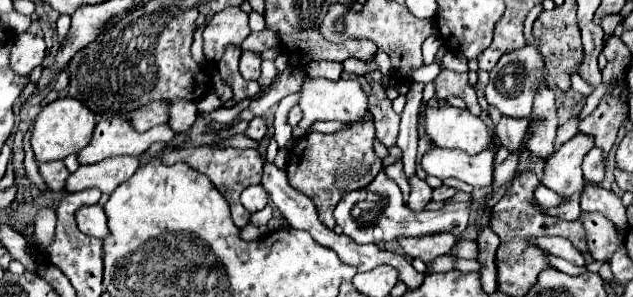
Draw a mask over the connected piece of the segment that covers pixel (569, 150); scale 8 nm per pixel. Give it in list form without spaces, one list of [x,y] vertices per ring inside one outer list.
[[[574,135],[570,141],[560,145],[560,149],[546,161],[542,185],[570,197],[580,191],[584,185],[582,177],[582,159],[594,147],[594,139],[590,135]]]

